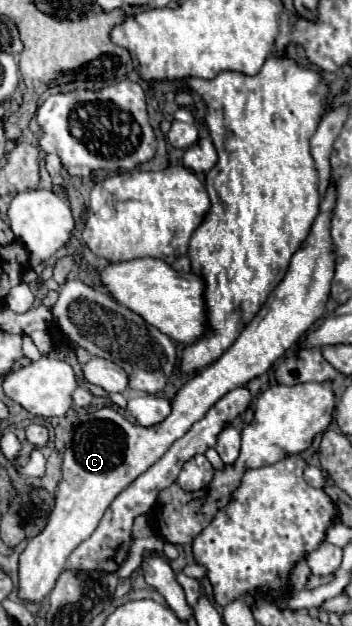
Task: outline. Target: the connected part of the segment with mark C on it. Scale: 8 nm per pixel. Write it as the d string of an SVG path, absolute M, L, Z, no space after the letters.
M330 176L328 190L320 200L320 212L314 218L308 238L300 250L294 252L290 268L282 282L272 290L266 304L252 318L252 322L240 332L236 342L210 366L192 376L178 388L170 400L172 412L156 426L144 428L128 422L114 408L102 408L80 420L68 434L62 480L56 488L56 506L50 514L46 528L28 540L26 550L18 560L18 598L24 602L44 602L52 592L56 578L66 566L74 548L84 542L98 526L104 510L112 504L112 498L128 488L144 470L148 470L164 452L182 438L194 422L202 420L206 412L230 390L246 386L254 378L262 376L278 358L282 358L306 330L324 316L324 308L330 296L330 282L334 276L334 246L330 238L330 218L336 204L336 184Z

